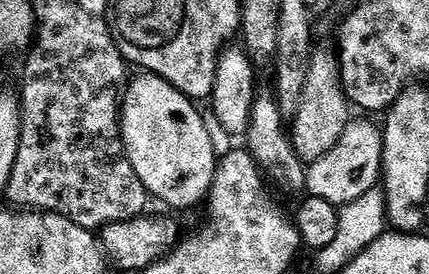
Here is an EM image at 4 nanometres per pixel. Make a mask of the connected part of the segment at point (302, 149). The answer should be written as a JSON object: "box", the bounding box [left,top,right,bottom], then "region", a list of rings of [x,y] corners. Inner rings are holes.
{"box":[290,50,350,166],"region":[[[316,50],[310,58],[310,72],[307,75],[305,89],[302,90],[298,112],[290,121],[290,139],[297,158],[305,166],[318,162],[325,154],[330,154],[342,138],[350,119],[350,101],[344,95],[344,86],[340,82],[340,66],[335,55]]]}

